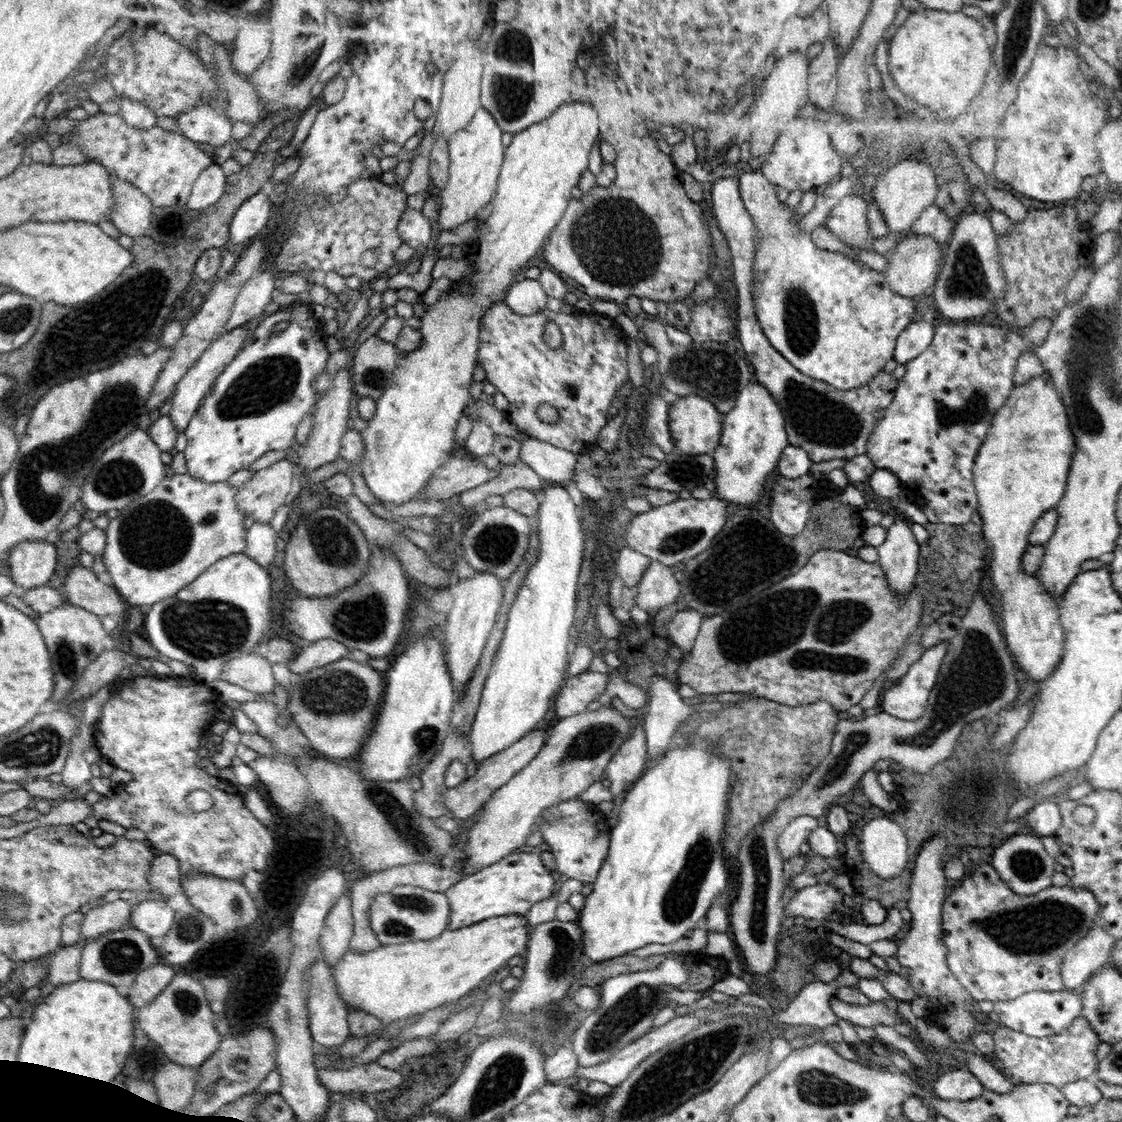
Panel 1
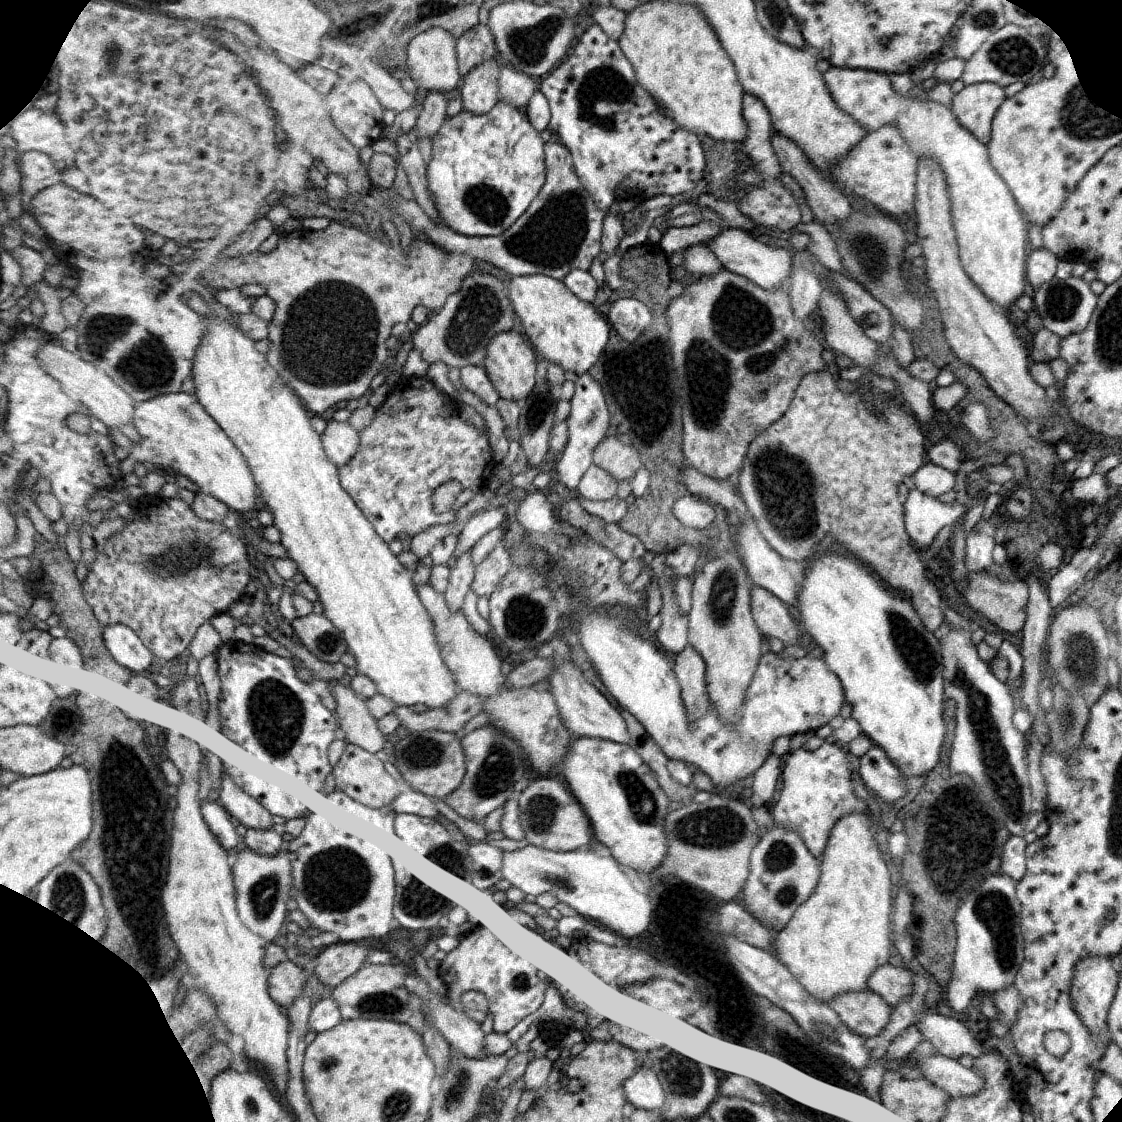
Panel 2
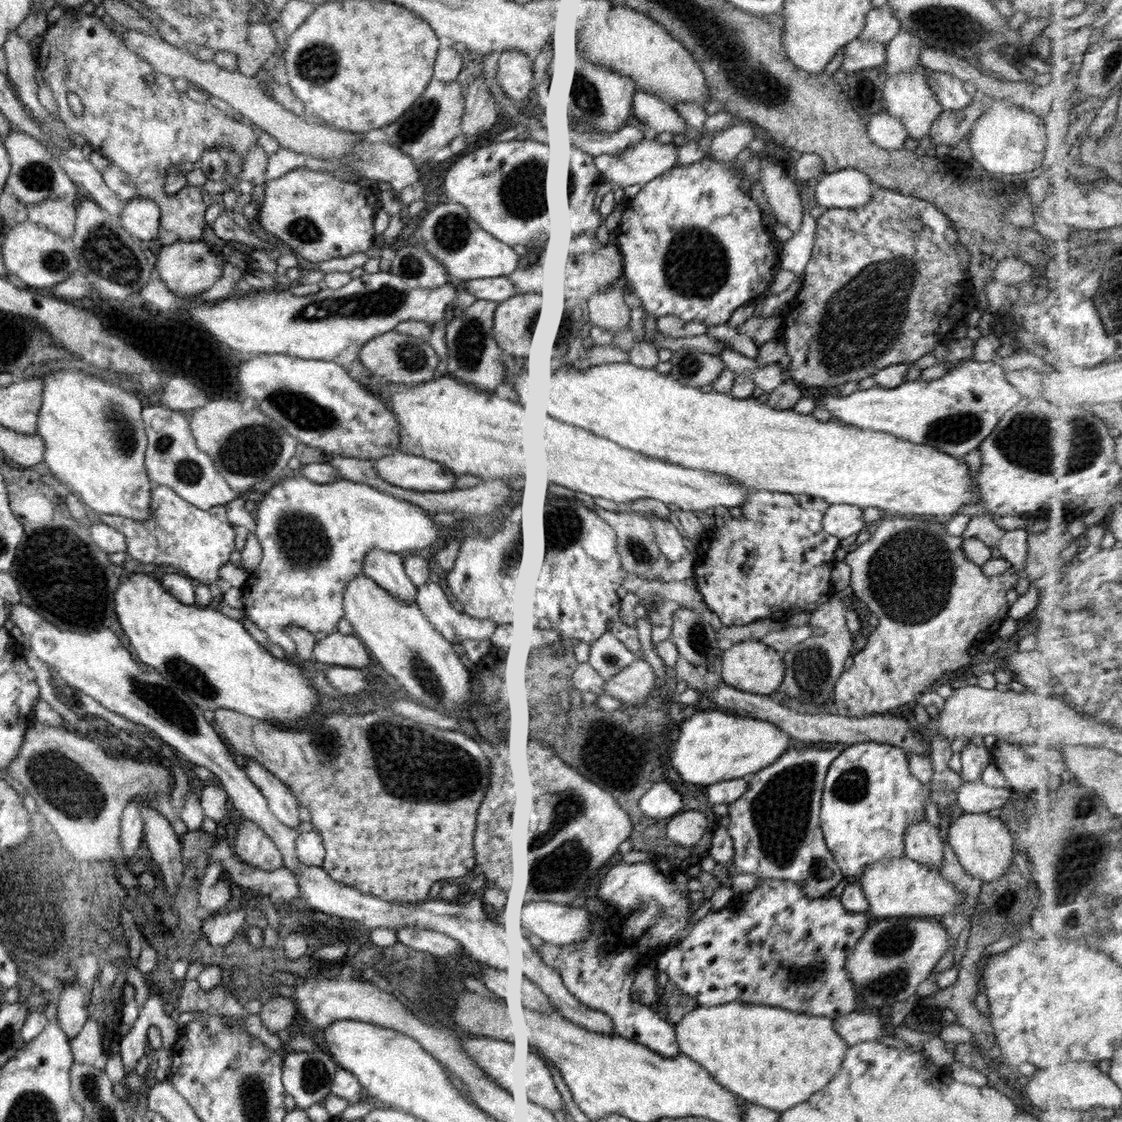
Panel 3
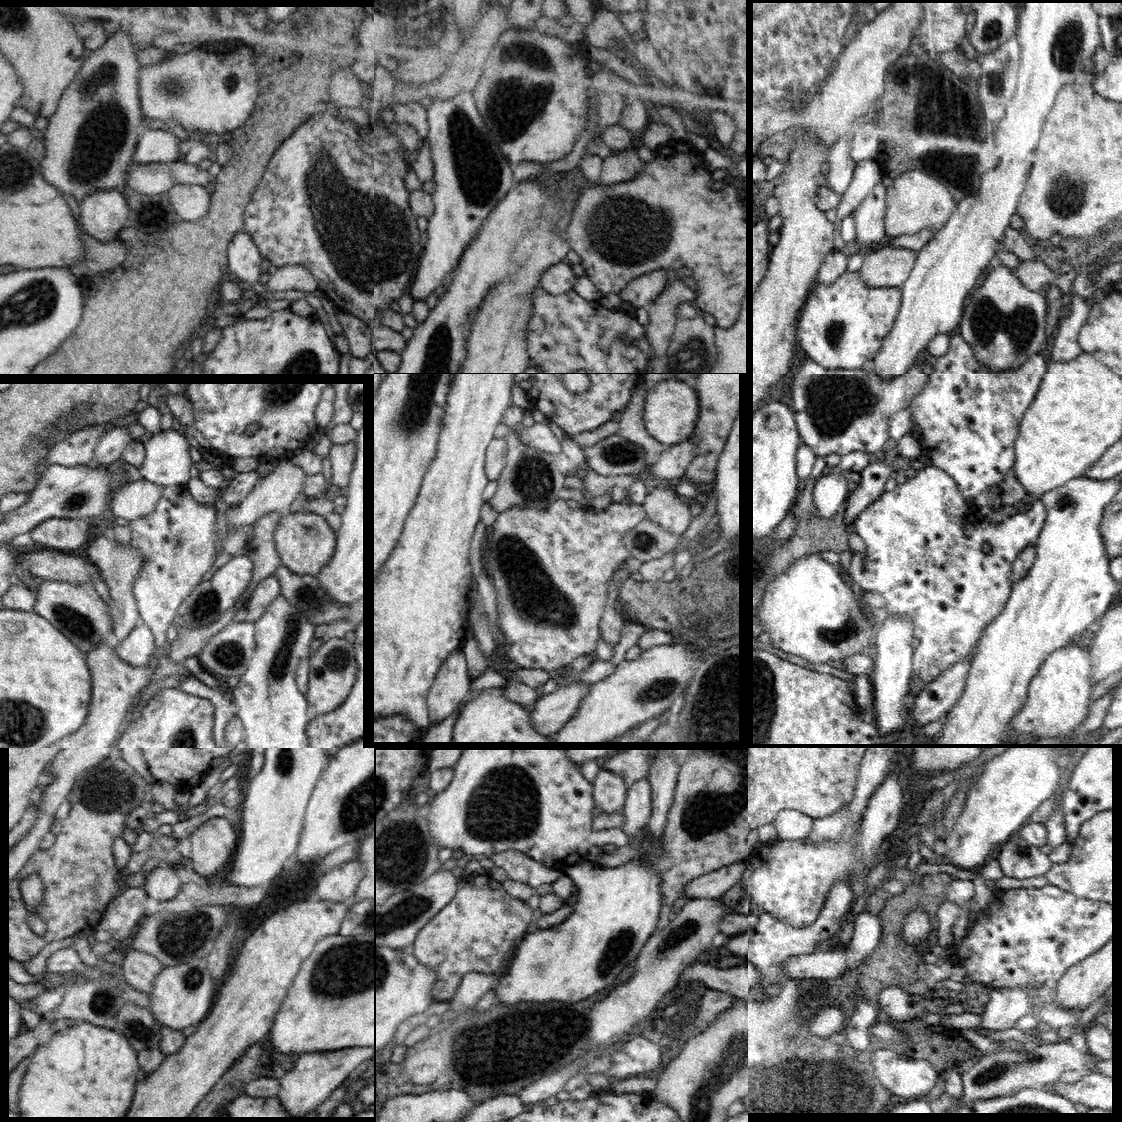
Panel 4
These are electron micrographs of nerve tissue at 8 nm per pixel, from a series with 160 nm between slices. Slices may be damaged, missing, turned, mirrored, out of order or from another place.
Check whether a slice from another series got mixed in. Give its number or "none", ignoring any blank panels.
none

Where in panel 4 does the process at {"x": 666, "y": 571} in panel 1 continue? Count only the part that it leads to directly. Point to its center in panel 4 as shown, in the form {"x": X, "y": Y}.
{"x": 663, "y": 505}

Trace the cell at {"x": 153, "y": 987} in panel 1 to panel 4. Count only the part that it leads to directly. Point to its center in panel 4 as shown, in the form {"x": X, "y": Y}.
{"x": 140, "y": 968}

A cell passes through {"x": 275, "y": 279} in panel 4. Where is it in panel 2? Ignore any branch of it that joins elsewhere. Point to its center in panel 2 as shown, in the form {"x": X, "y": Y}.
{"x": 224, "y": 956}

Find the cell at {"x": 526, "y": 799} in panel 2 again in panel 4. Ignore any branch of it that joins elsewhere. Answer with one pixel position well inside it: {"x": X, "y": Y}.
{"x": 333, "y": 669}

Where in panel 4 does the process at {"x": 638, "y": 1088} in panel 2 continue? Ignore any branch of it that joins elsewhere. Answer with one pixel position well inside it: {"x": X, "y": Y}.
{"x": 163, "y": 884}

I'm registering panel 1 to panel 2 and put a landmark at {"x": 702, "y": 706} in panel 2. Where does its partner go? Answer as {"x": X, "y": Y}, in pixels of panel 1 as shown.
{"x": 524, "y": 766}

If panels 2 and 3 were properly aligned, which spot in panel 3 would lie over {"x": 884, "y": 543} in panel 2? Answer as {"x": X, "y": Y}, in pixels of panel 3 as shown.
{"x": 303, "y": 771}

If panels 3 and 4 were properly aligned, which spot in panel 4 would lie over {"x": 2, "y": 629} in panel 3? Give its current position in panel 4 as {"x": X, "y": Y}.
{"x": 558, "y": 1109}

